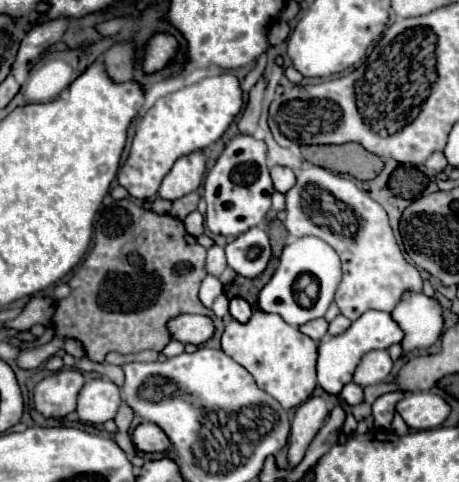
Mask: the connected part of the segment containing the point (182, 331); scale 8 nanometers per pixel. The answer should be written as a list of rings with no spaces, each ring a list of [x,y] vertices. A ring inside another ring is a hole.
[[[181,314],[173,320],[169,320],[167,328],[169,328],[171,338],[175,338],[183,344],[191,342],[195,346],[201,346],[213,336],[215,322],[203,314]]]

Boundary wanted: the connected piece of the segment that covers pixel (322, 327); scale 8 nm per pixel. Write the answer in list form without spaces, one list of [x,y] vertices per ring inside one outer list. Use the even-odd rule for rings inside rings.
[[[317,318],[317,320],[311,320],[311,322],[307,322],[307,324],[303,324],[299,330],[305,334],[305,336],[309,336],[311,340],[315,340],[315,342],[319,342],[323,336],[327,336],[327,320],[325,318]]]

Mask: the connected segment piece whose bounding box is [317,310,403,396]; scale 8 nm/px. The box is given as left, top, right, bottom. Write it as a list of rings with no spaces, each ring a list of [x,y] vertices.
[[[367,310],[357,318],[343,334],[327,336],[317,344],[317,384],[331,396],[339,396],[341,388],[353,380],[353,372],[361,358],[371,350],[385,350],[391,344],[399,344],[403,338],[401,328],[395,324],[391,314],[381,310]]]

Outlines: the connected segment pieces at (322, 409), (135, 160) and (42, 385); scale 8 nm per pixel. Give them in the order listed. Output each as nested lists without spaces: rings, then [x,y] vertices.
[[[319,396],[307,398],[303,404],[297,406],[295,418],[291,422],[291,436],[289,436],[289,464],[295,466],[301,462],[309,442],[315,438],[319,428],[329,414],[327,402]]]
[[[219,74],[203,78],[197,84],[185,86],[173,94],[159,98],[141,118],[135,138],[129,148],[129,156],[119,168],[117,180],[133,198],[149,200],[157,194],[161,180],[171,170],[177,158],[193,152],[205,150],[209,144],[219,140],[227,126],[241,110],[241,88],[233,74]]]
[[[59,370],[45,380],[41,380],[35,388],[33,400],[35,408],[45,418],[63,418],[75,410],[77,394],[83,386],[83,374],[77,370]]]

